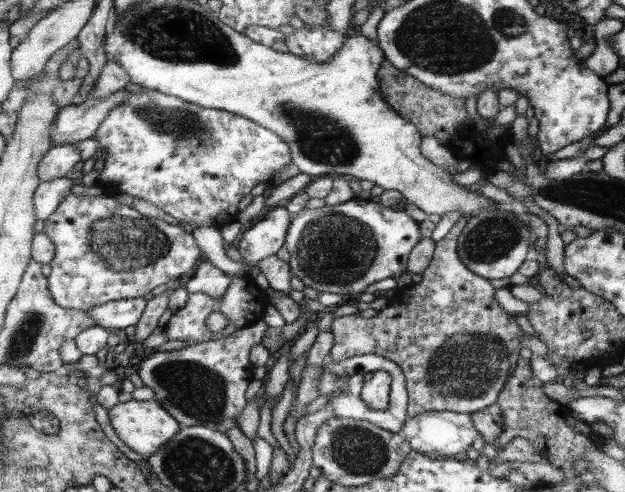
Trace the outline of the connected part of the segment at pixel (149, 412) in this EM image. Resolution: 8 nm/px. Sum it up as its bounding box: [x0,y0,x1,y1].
[108,399,179,458]

